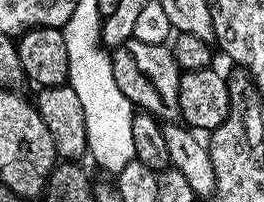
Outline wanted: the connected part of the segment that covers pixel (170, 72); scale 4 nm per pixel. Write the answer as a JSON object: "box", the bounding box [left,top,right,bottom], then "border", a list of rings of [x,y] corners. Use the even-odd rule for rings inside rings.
{"box":[110,38,181,122],"border":[[[134,38],[126,40],[121,46],[117,46],[110,53],[113,66],[113,78],[117,78],[117,87],[125,98],[136,109],[150,112],[160,122],[175,122],[180,119],[179,114],[179,78],[181,69],[173,58],[170,47],[167,44],[154,44],[153,42],[141,42]]]}

